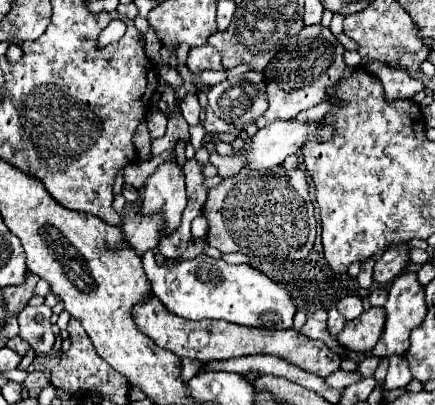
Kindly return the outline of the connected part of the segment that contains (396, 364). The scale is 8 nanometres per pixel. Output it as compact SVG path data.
M403 355L391 357L389 359L389 373L387 373L383 387L385 389L399 389L399 387L405 387L411 379L413 377L411 377L411 371L409 371L407 359Z

